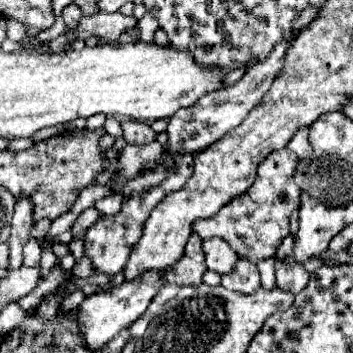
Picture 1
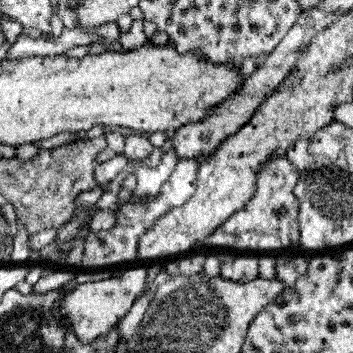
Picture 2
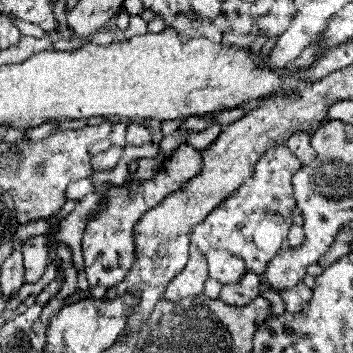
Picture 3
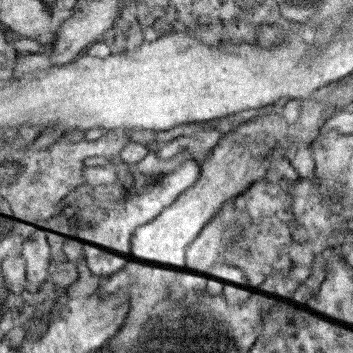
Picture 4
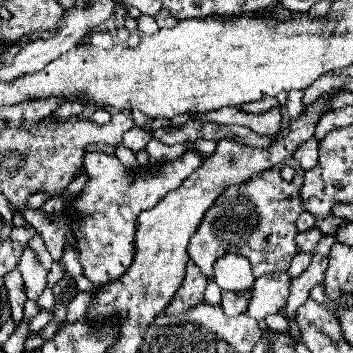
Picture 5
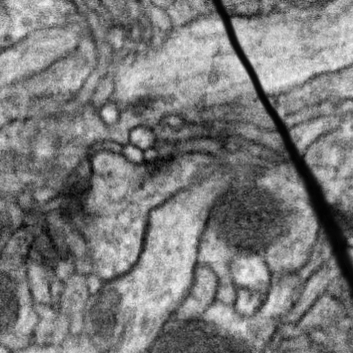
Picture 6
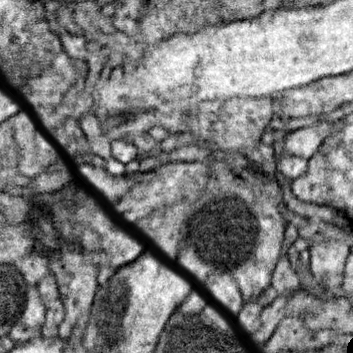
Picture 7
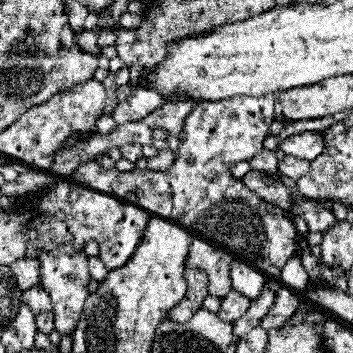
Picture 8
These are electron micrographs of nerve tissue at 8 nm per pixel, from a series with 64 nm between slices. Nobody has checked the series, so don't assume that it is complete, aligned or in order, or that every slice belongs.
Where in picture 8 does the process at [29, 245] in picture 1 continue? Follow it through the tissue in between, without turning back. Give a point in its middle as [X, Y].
[36, 297]

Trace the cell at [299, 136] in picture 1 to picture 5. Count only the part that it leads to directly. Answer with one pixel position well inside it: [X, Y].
[306, 156]

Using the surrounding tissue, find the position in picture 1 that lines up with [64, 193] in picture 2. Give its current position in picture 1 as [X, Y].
[63, 181]

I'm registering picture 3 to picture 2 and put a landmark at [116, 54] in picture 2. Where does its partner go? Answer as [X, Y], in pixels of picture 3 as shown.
[116, 46]

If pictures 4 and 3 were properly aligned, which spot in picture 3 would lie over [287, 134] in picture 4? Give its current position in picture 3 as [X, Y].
[289, 126]

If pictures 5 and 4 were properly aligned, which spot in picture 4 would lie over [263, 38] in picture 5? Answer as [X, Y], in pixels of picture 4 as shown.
[261, 47]

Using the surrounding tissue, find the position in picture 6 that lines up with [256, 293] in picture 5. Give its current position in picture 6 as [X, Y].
[271, 288]

